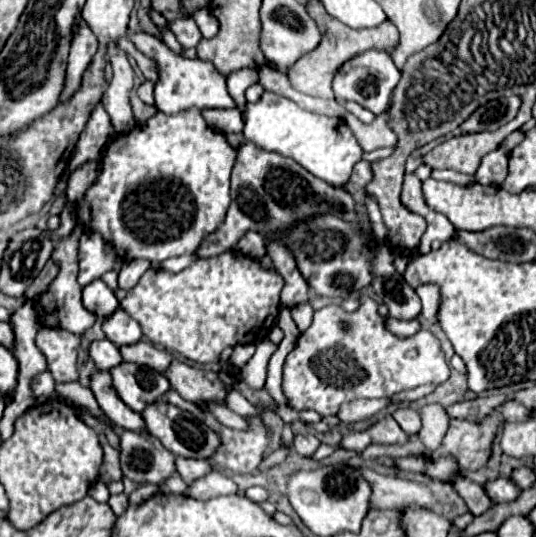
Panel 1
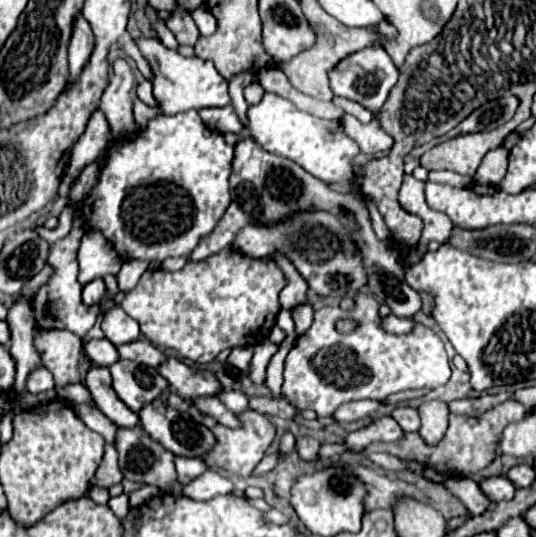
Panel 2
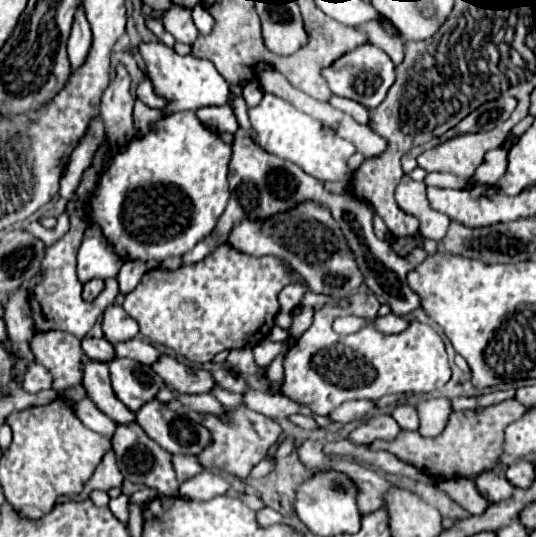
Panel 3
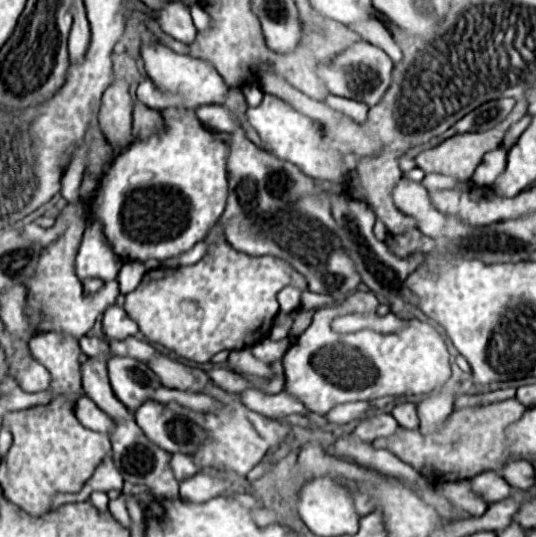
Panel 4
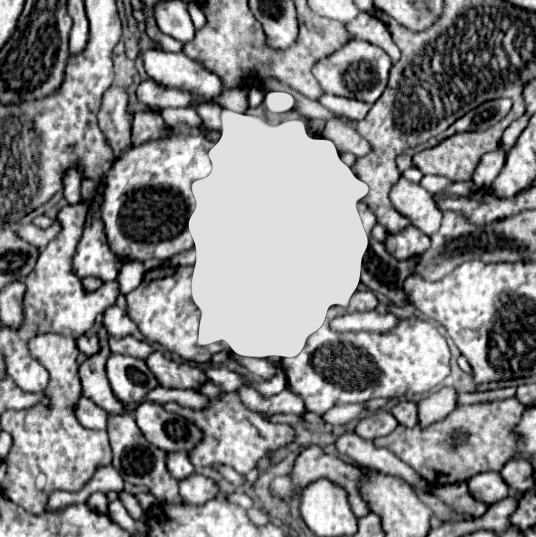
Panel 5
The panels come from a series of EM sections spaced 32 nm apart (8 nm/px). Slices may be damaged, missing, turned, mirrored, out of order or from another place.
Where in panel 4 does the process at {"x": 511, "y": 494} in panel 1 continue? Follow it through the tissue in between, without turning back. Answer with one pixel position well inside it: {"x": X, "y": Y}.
{"x": 493, "y": 489}

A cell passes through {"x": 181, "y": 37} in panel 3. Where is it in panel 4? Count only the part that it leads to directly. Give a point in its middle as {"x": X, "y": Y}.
{"x": 175, "y": 19}

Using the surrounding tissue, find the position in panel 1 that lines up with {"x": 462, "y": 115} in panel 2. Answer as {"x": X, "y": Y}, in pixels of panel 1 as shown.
{"x": 462, "y": 115}

